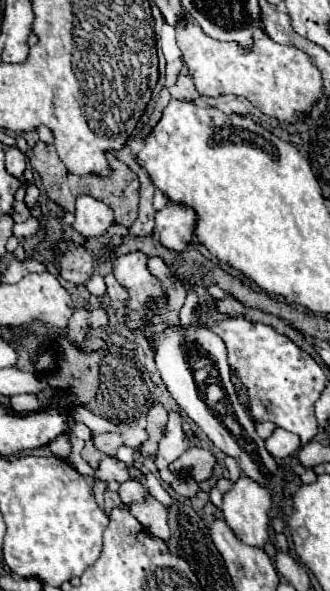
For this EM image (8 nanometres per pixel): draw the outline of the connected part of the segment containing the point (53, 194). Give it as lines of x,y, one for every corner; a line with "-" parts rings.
39,141
31,151
29,151
29,161
33,165
33,169
41,175
43,187
47,191
47,197
51,201
55,201
57,205
61,205
65,211
75,209
75,199
79,195
91,195
99,201
103,201
105,205
109,205
115,213
115,223
131,227
137,219
137,203
139,203
139,179
133,171
129,171
129,167
125,163
121,163
113,153
107,153
107,161
111,165
111,175
107,177
99,177
99,175
73,175
65,169
65,165
61,163
61,159
57,157
57,151
53,145
47,145
43,141

